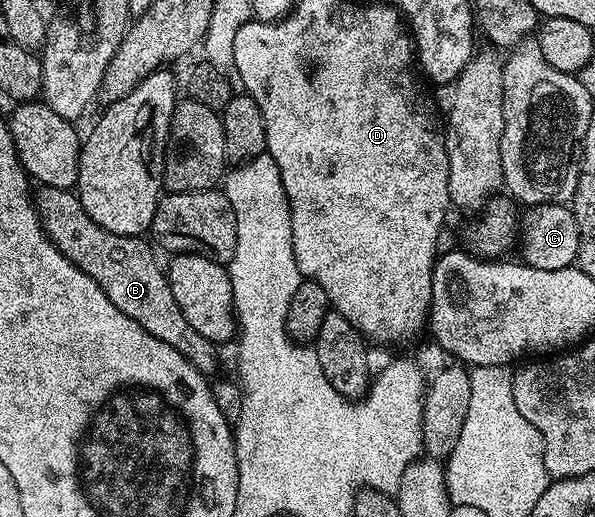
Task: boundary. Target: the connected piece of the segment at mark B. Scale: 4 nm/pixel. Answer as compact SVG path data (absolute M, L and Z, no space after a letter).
M40 187L35 190L34 200L40 226L52 241L52 246L74 267L90 275L90 279L94 279L106 299L110 299L110 303L114 303L114 307L118 307L122 315L134 319L134 323L144 329L156 331L168 309L170 313L168 278L162 265L156 262L155 255L148 253L148 245L144 239L114 235L98 227L98 223L94 223L90 215L86 215L75 192Z

